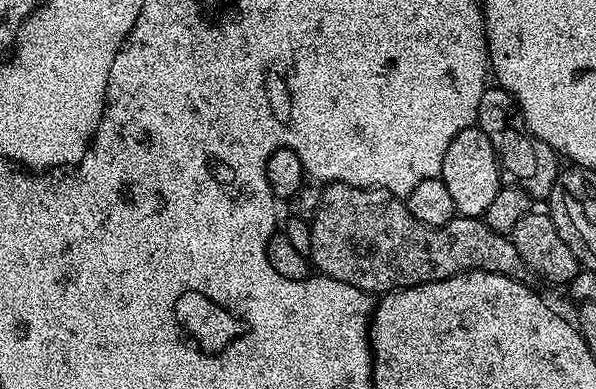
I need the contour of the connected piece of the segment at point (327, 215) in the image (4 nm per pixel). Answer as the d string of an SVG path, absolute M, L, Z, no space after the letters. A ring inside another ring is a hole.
M328 182L323 185L318 210L310 217L310 264L317 273L334 278L338 282L346 282L350 286L358 286L358 290L369 294L396 292L400 288L418 286L426 282L438 282L463 272L497 272L503 276L523 281L527 281L530 276L526 262L522 262L522 254L518 254L512 239L497 232L492 232L490 226L484 223L483 219L457 214L450 222L446 222L446 226L438 226L437 228L426 226L422 222L418 222L418 218L414 218L414 214L410 214L407 203L401 197L388 192L385 188L359 188L353 184L338 184L335 182Z

